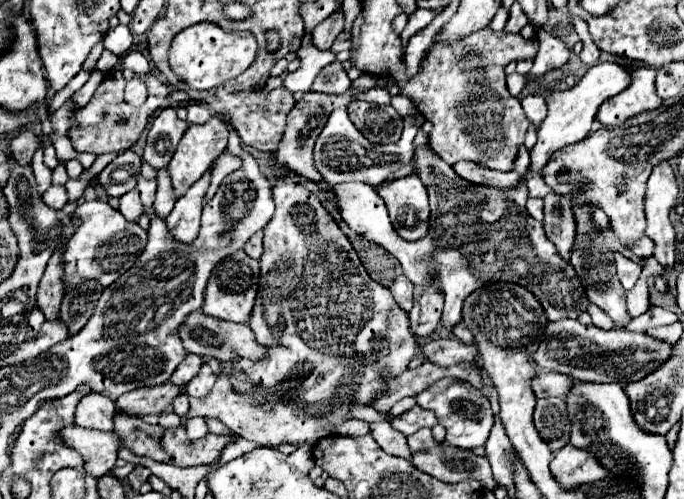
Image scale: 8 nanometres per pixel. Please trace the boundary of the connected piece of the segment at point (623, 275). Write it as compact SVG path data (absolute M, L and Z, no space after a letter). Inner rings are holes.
M614 253L614 259L616 259L616 269L618 269L618 277L620 277L620 283L622 287L628 291L636 285L640 273L642 273L642 265L638 265L636 261L632 259L626 259L622 253Z

